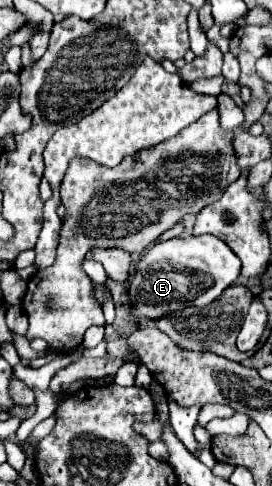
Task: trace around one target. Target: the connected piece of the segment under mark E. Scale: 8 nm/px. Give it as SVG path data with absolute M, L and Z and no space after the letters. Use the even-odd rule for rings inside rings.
M179 236L171 240L155 242L135 266L135 274L127 286L129 292L129 322L143 328L147 322L155 322L163 316L171 316L187 306L207 306L223 294L227 286L239 276L241 262L233 250L217 236ZM195 276L203 278L195 278Z

